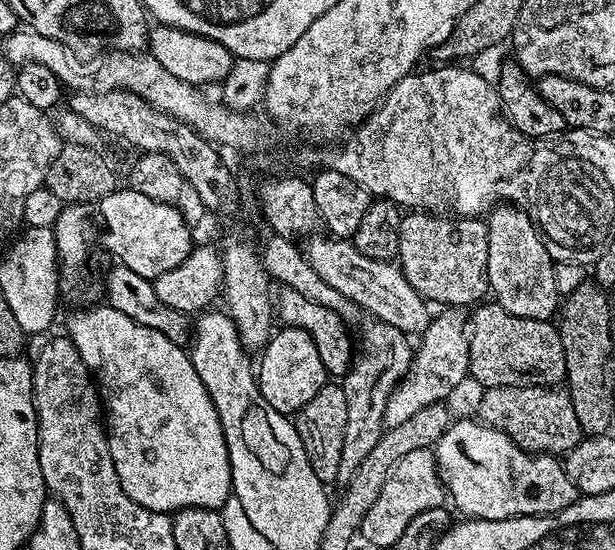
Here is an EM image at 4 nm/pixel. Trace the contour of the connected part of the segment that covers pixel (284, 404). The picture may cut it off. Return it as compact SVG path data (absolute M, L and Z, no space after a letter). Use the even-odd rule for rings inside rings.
M280 326L268 339L267 346L262 348L261 355L259 363L257 361L260 395L285 416L294 416L302 407L309 405L309 401L313 401L313 397L317 397L319 390L329 382L321 353L317 353L317 345L313 345L313 337L309 337L305 329Z

